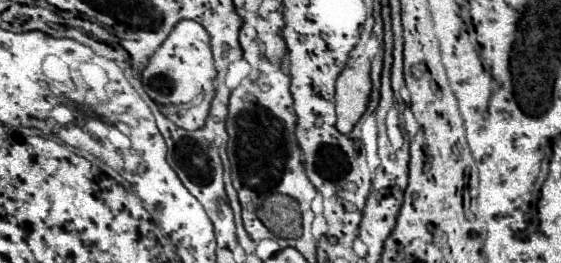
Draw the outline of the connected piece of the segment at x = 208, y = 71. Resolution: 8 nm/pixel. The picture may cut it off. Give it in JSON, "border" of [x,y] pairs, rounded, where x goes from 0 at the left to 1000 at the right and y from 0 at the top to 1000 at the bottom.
{"border":[[[324,76],[267,221],[253,274],[253,327],[299,456],[328,494],[353,494],[364,479],[381,373],[381,297],[385,266],[371,122],[346,76]]]}

